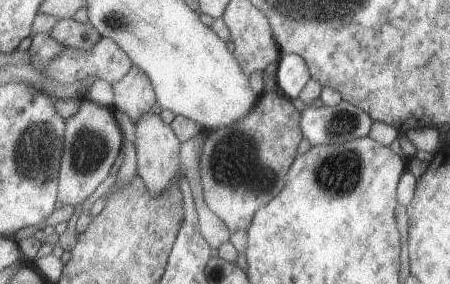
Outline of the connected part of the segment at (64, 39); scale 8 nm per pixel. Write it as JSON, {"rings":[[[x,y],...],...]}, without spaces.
{"rings":[[[74,18],[60,19],[53,26],[51,36],[64,47],[75,47],[83,50],[91,50],[102,37],[91,23],[80,23]]]}

